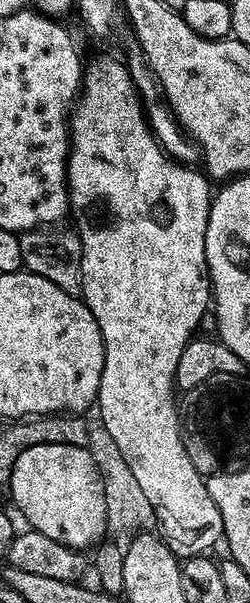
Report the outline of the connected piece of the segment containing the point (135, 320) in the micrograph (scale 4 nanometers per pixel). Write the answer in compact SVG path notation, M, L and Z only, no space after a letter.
M101 56L84 65L83 83L80 93L72 105L69 117L69 162L65 165L65 178L69 182L69 210L71 220L74 220L75 231L81 239L81 296L85 305L91 310L95 322L101 331L103 346L105 347L105 361L103 362L103 378L99 382L97 391L96 407L101 408L100 427L105 428L107 434L119 446L123 459L130 466L139 482L143 494L149 505L153 507L153 515L156 523L161 523L160 535L164 537L165 545L178 558L200 556L208 553L208 548L213 548L222 543L225 531L223 530L223 518L219 514L219 506L205 485L206 477L191 466L191 458L187 458L187 450L183 446L181 437L181 417L179 415L179 404L173 401L175 393L175 370L179 366L179 354L183 354L186 344L189 343L193 332L201 324L205 316L205 308L211 304L211 285L209 282L209 267L205 261L205 239L207 238L207 218L209 217L209 201L211 199L210 181L206 179L196 167L186 166L177 163L164 152L161 144L153 136L152 130L145 119L145 109L142 108L140 94L136 86L132 84L131 74L128 73L126 65L119 59L112 60L109 56Z

